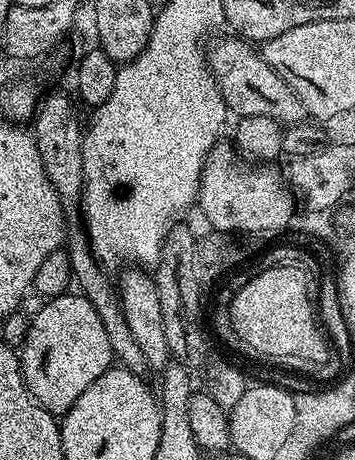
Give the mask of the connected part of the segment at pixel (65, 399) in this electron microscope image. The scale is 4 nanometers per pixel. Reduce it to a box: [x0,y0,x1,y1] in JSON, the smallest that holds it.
[20,291,115,415]

